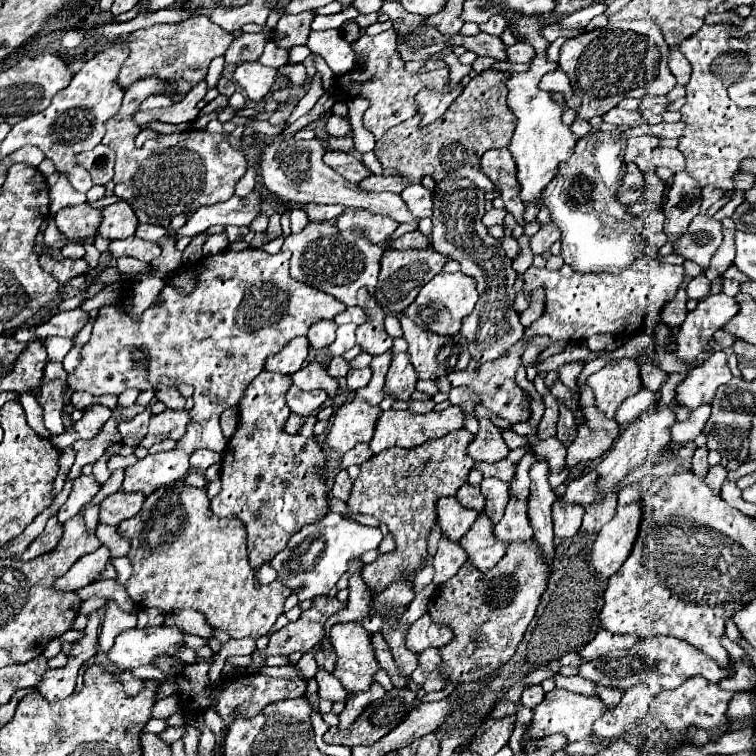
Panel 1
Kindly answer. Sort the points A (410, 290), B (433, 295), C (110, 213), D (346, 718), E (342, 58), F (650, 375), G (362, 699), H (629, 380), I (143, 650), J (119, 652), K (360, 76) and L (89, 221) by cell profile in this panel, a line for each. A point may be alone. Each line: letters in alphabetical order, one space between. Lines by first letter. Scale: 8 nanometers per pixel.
A
B
C
D G
E
F
H
I J
K
L

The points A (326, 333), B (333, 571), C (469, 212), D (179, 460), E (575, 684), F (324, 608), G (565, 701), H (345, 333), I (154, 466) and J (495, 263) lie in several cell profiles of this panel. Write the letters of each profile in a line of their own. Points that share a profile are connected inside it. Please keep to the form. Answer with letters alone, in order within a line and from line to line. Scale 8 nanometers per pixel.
A
B
C J
D I
E
F
G
H

